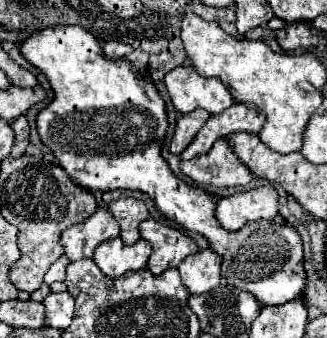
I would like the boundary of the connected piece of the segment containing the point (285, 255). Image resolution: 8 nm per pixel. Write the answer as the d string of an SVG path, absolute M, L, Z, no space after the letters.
M54 26L38 30L22 42L20 52L30 64L46 74L54 92L54 100L44 110L40 110L36 118L40 140L54 152L58 164L66 170L70 178L74 178L78 186L102 192L128 188L148 194L166 218L174 218L174 222L178 222L182 228L198 232L208 240L210 250L224 258L222 276L228 280L230 286L254 294L264 306L280 306L302 294L306 274L302 266L302 242L298 232L280 218L256 220L248 226L242 226L238 232L228 232L218 224L218 220L214 218L214 198L206 190L198 186L188 186L186 182L176 178L168 162L160 156L160 146L168 130L164 100L160 98L156 86L142 74L138 74L126 58L106 58L102 52L98 52L98 40L88 30L82 30L82 26Z

